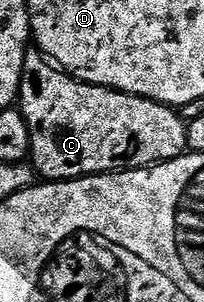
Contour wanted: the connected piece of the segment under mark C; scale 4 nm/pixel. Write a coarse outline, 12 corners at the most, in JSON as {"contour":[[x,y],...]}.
{"contour":[[25,53],[19,111],[45,182],[186,151],[170,105]]}

